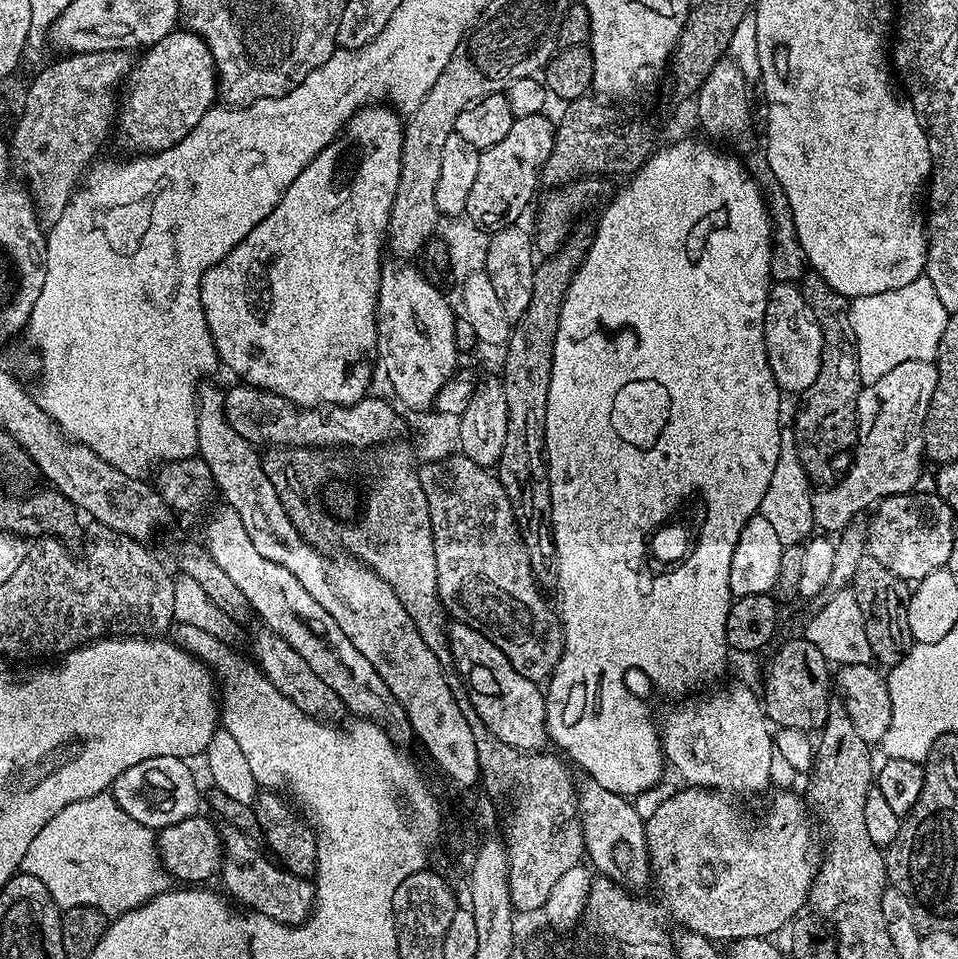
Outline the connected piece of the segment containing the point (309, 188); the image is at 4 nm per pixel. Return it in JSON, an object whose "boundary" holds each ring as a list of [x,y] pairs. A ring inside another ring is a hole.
{"boundary":[[[391,107],[361,108],[360,111],[352,115],[350,122],[340,131],[339,136],[308,163],[306,170],[302,170],[302,174],[298,174],[298,178],[294,178],[294,182],[290,182],[290,186],[286,190],[286,194],[282,194],[278,206],[274,206],[274,210],[270,210],[270,214],[266,214],[266,218],[262,218],[262,222],[258,222],[258,226],[254,226],[254,230],[250,230],[250,234],[246,234],[246,238],[242,238],[242,242],[238,242],[238,246],[234,246],[234,250],[230,250],[230,254],[226,254],[226,258],[222,258],[222,262],[218,262],[214,266],[210,266],[210,270],[206,270],[200,287],[202,310],[206,314],[206,326],[210,330],[210,338],[216,347],[219,363],[223,367],[225,364],[236,375],[237,381],[267,392],[273,392],[286,398],[301,410],[321,406],[347,406],[363,400],[365,396],[369,395],[371,388],[368,387],[372,384],[372,364],[374,368],[378,360],[376,354],[376,303],[380,293],[380,270],[382,267],[380,255],[386,252],[388,219],[390,210],[394,206],[394,194],[398,190],[400,159],[402,158],[400,147],[403,141],[404,124],[401,117]]]}

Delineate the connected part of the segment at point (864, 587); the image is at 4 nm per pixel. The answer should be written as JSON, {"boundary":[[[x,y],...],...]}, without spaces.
{"boundary":[[[865,554],[858,562],[850,587],[862,609],[862,622],[866,622],[866,639],[870,642],[872,659],[881,669],[890,670],[902,662],[914,643],[908,621],[909,581],[898,578],[894,570],[886,570],[878,558]]]}

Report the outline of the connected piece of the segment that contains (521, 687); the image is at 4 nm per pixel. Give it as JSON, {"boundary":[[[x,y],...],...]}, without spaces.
{"boundary":[[[452,622],[447,625],[446,631],[450,664],[456,667],[457,674],[472,691],[468,700],[472,703],[477,718],[501,740],[499,743],[520,750],[540,748],[546,744],[546,696],[541,685],[530,678],[522,678],[522,674],[510,666],[510,658],[506,658],[506,654],[502,654],[502,650],[498,650],[494,642],[487,640],[478,630]]]}

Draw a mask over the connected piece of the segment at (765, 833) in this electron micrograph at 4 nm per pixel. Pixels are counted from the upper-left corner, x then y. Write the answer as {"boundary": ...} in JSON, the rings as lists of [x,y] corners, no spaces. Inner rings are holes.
{"boundary":[[[684,786],[681,789],[681,792],[674,793],[669,800],[662,801],[653,810],[652,817],[649,815],[644,822],[648,861],[652,863],[654,884],[660,887],[660,892],[664,895],[665,902],[672,904],[673,914],[684,923],[683,927],[687,931],[702,934],[713,942],[721,942],[720,940],[735,942],[742,938],[754,938],[755,936],[772,938],[775,937],[774,934],[779,928],[787,929],[792,921],[801,915],[803,908],[800,907],[805,907],[808,904],[808,891],[812,889],[812,879],[816,876],[816,869],[818,867],[817,861],[815,859],[812,861],[813,821],[810,819],[810,812],[806,807],[805,801],[801,797],[800,801],[795,796],[795,791],[777,791],[777,796],[773,798],[772,805],[768,808],[768,813],[760,821],[756,821],[754,817],[748,814],[746,809],[739,808],[735,804],[735,802],[737,803],[735,799],[729,798],[723,792],[714,792],[711,788],[693,788],[691,786]]]}

